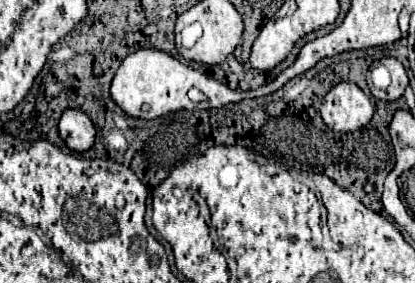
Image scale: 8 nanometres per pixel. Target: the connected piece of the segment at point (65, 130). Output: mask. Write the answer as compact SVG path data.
M80 108L66 110L58 122L58 128L60 138L74 152L86 152L96 140L96 128Z

